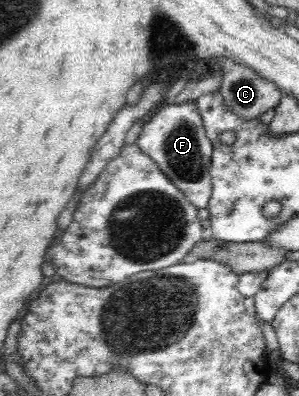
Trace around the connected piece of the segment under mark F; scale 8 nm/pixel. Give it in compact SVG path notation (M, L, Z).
M195 101L160 103L151 112L148 121L135 140L136 147L148 156L156 167L174 183L194 207L206 209L210 200L212 181L209 173L213 156L213 144L207 135L202 115Z

